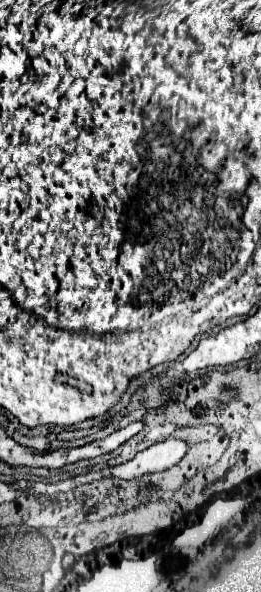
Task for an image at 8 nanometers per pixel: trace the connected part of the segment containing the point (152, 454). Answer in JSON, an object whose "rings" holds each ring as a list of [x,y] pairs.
{"rings":[[[167,438],[163,442],[157,442],[157,444],[141,450],[141,452],[137,452],[135,458],[131,458],[131,460],[119,464],[119,466],[109,466],[109,468],[95,470],[95,472],[89,472],[89,474],[81,474],[81,476],[75,476],[75,478],[69,478],[69,480],[61,480],[61,482],[55,482],[55,484],[35,482],[35,492],[39,492],[39,494],[57,494],[57,492],[65,492],[73,486],[87,484],[87,482],[107,478],[107,476],[131,480],[131,478],[143,476],[147,472],[159,472],[159,470],[175,466],[185,456],[187,448],[189,448],[189,444],[185,440]]]}

